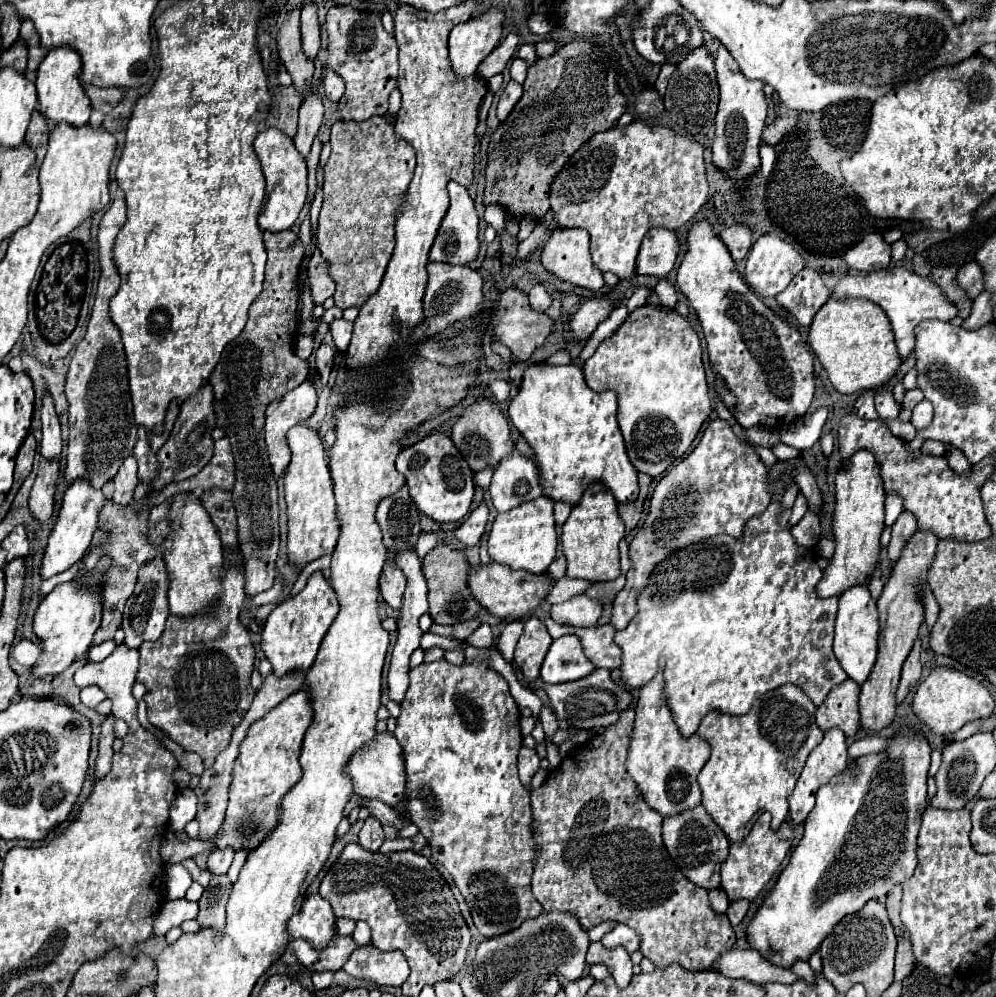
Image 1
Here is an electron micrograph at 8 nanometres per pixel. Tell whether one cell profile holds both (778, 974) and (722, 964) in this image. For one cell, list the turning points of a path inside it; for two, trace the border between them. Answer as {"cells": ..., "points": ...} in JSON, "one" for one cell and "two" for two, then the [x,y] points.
{"cells":"one","points":[[750,970]]}

